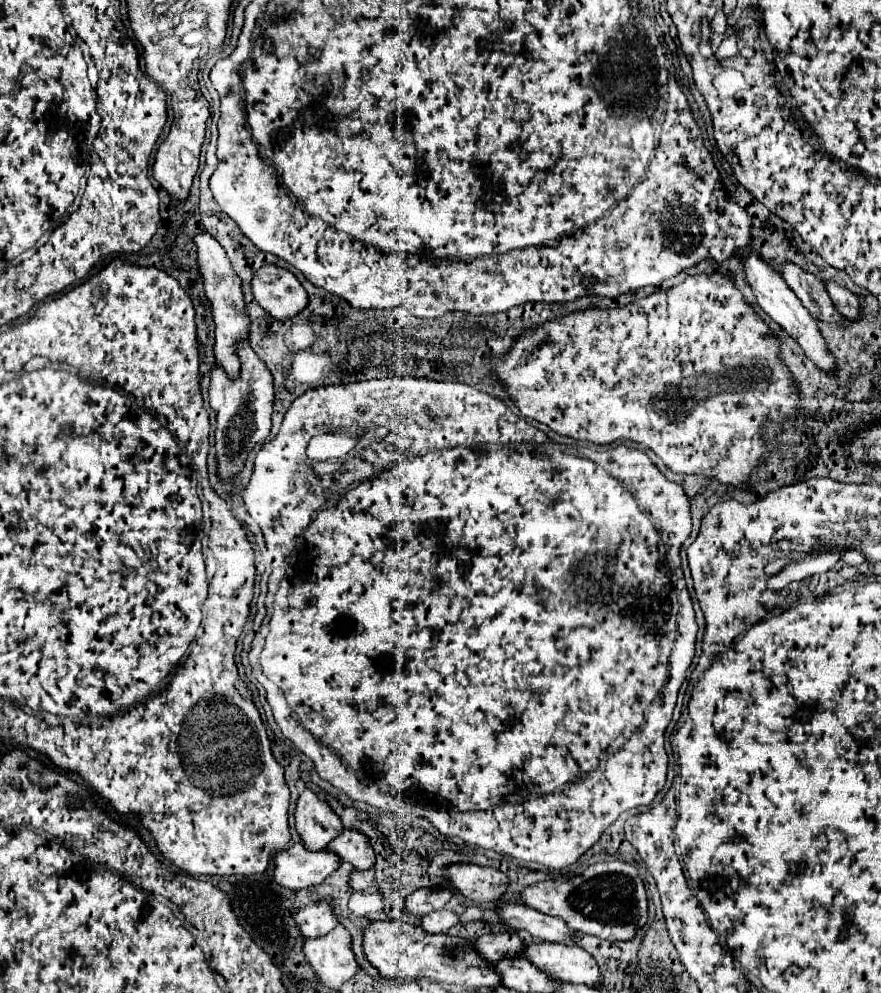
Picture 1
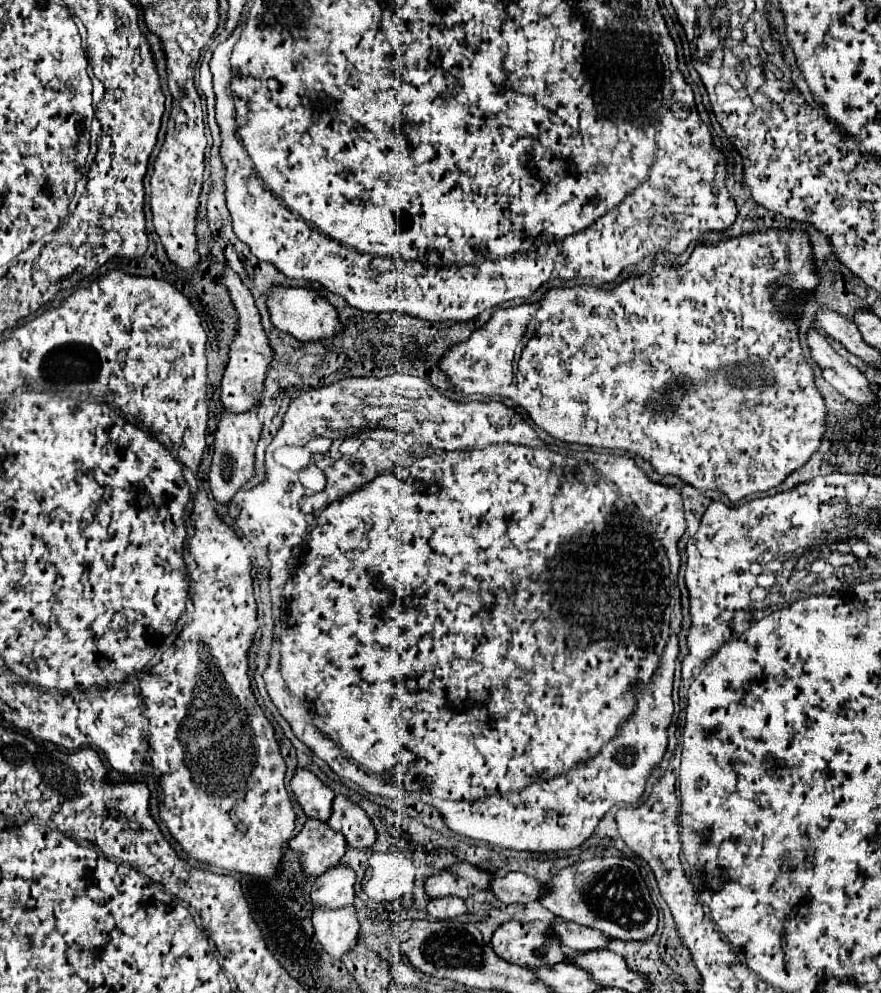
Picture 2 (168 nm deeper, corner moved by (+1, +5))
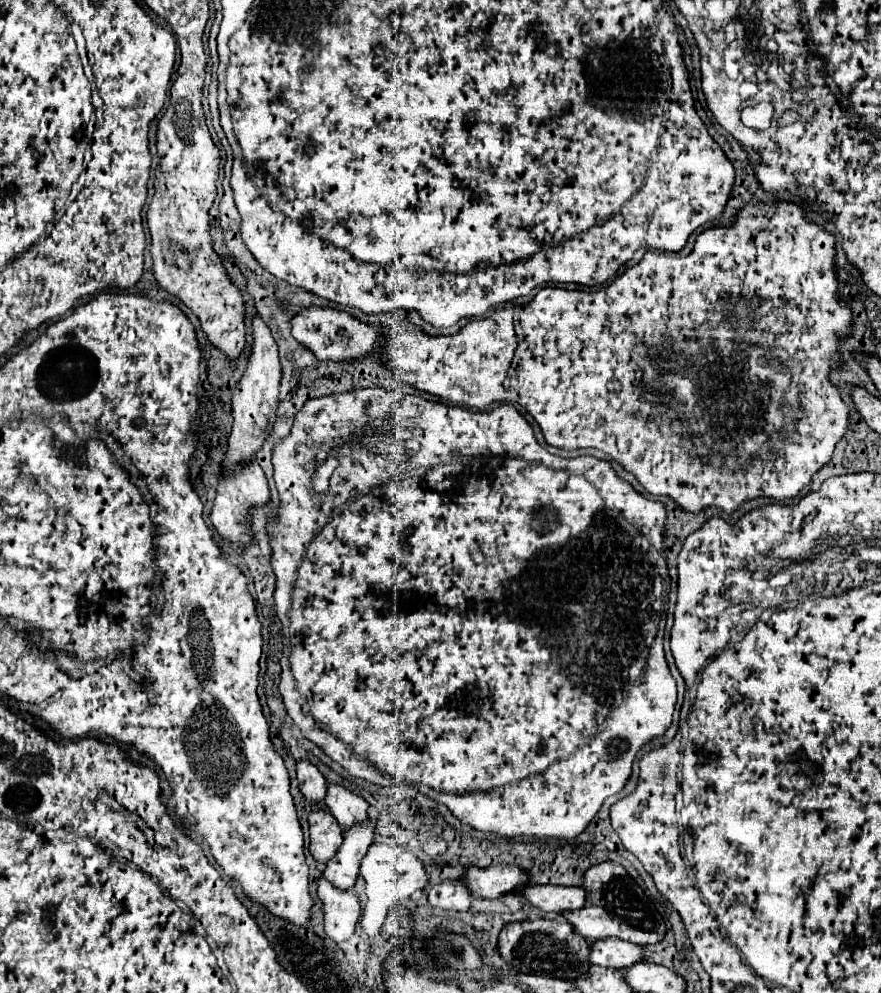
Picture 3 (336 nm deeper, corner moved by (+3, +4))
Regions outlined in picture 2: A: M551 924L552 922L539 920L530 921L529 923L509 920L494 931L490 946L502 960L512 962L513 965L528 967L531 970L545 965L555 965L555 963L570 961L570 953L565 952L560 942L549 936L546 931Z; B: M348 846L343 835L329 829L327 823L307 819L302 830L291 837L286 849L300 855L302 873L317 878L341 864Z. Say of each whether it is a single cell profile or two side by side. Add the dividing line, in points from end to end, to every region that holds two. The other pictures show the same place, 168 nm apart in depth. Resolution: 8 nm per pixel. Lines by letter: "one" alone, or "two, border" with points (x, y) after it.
A: one
B: one

